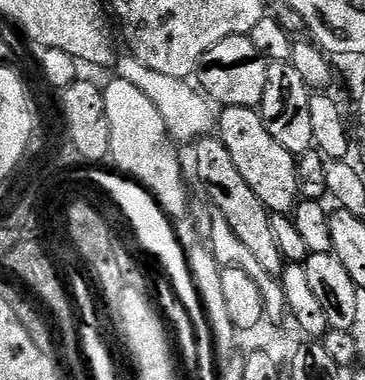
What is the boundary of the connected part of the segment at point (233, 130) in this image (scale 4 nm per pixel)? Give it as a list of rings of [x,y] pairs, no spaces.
[[[232,106],[222,108],[216,116],[216,135],[228,146],[228,154],[232,154],[232,162],[236,162],[236,170],[240,170],[244,182],[252,186],[252,191],[264,206],[274,214],[293,213],[299,203],[298,194],[298,162],[295,156],[264,126],[261,115],[253,108]]]

